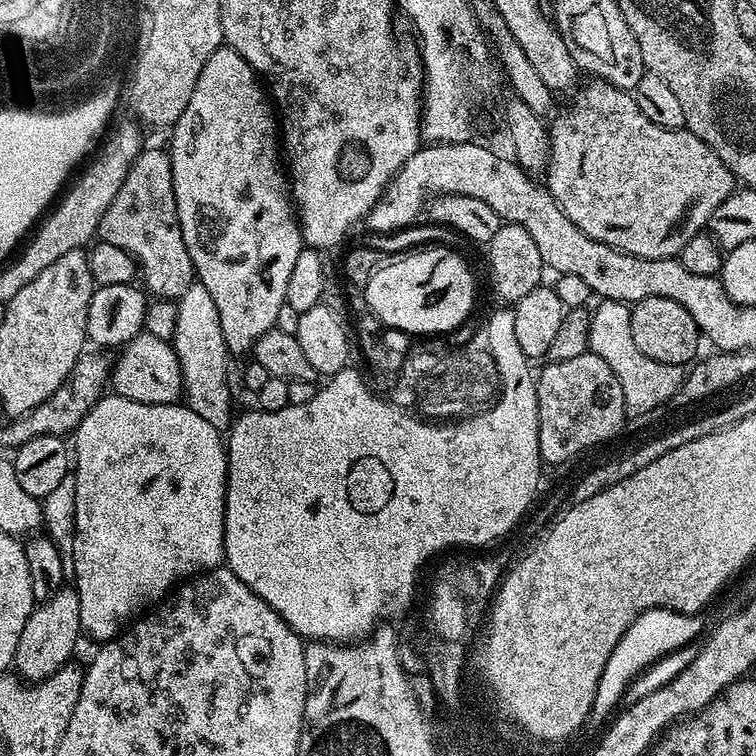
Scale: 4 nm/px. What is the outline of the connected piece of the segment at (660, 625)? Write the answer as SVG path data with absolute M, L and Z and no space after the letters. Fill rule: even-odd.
M651 608L644 611L627 628L626 633L614 646L613 653L606 660L605 669L598 680L598 689L595 691L591 714L587 723L591 728L601 729L613 715L612 710L620 700L627 695L631 683L644 670L647 670L661 657L674 652L686 645L691 645L694 638L703 630L703 615L674 611L672 608ZM612 712L612 713L611 713Z

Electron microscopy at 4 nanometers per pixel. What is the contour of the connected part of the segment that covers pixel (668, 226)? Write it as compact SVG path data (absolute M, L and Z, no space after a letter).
M593 79L588 83L592 84L586 85L584 89L582 89L583 87L579 89L581 92L580 97L576 100L576 109L566 113L565 116L557 115L551 121L548 129L548 141L550 142L550 162L546 173L548 191L552 193L552 197L558 202L558 206L566 214L566 218L570 218L570 222L574 222L574 226L578 226L580 230L590 234L595 240L611 248L617 248L620 252L642 258L670 260L679 257L686 242L690 242L690 238L701 235L708 228L708 220L714 214L714 210L718 210L718 206L722 206L724 199L734 191L732 172L724 165L722 158L718 158L718 154L714 154L714 150L710 150L710 146L706 146L706 142L702 142L702 138L698 138L693 132L678 128L663 128L650 122L650 118L646 118L646 114L642 114L635 95L631 91L616 88L604 80Z

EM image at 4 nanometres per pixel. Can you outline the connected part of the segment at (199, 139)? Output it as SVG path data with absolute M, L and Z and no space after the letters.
M221 46L214 50L214 54L210 54L210 58L206 58L206 66L202 66L202 74L198 74L198 82L194 82L194 94L190 94L185 110L175 124L171 125L170 132L172 132L170 155L178 222L182 226L182 238L186 242L186 250L190 250L190 258L196 271L195 279L202 286L206 286L206 290L210 290L210 298L214 298L214 306L218 306L218 318L222 322L222 334L229 353L251 353L256 340L276 327L278 310L282 310L286 298L286 282L290 278L290 270L294 270L294 262L302 247L300 221L290 195L290 180L282 163L282 144L278 139L278 116L274 111L273 101L261 77L256 75L246 62L246 58L242 58L242 54L238 54L233 48Z

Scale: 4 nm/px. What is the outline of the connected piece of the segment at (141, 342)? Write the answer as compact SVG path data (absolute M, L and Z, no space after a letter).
M142 331L119 349L117 356L120 357L115 357L110 377L110 388L115 395L130 398L130 402L147 404L174 404L183 397L182 366L169 341L154 338L154 334Z

